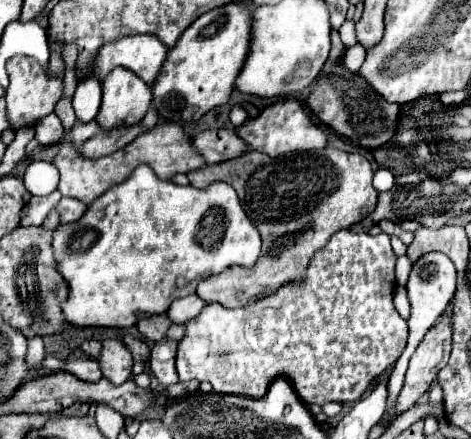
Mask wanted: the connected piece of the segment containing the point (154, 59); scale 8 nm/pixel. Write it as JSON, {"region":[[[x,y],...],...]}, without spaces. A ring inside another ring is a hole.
{"region":[[[153,35],[121,37],[101,47],[95,61],[97,79],[103,81],[113,67],[121,65],[125,69],[131,69],[151,87],[159,77],[159,71],[163,69],[167,55],[169,55],[169,49]]]}

